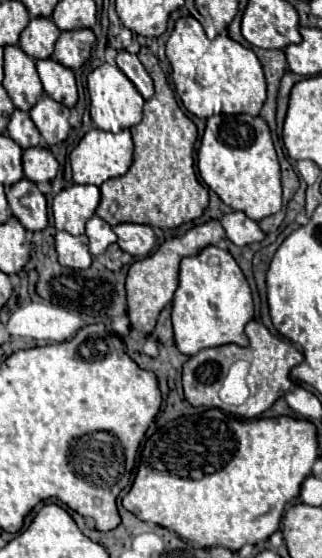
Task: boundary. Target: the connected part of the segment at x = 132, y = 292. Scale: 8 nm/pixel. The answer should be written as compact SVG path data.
M211 220L207 224L193 226L183 236L177 236L177 238L171 238L171 240L163 242L157 248L157 252L153 252L151 256L131 264L129 274L127 274L127 314L129 314L131 326L137 332L151 334L161 310L173 300L173 294L175 294L177 284L179 284L179 264L181 264L181 260L187 258L187 256L199 254L207 246L217 246L219 240L223 240L223 238L225 238L223 226L217 220Z

